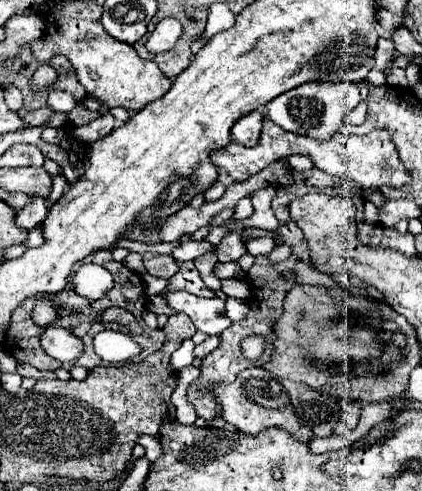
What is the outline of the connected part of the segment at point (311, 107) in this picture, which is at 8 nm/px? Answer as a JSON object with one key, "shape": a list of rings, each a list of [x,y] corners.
{"shape":[[[306,82],[278,96],[278,100],[266,104],[264,110],[266,118],[270,118],[274,124],[278,124],[288,132],[296,132],[318,140],[328,140],[334,132],[340,130],[346,114],[354,106],[358,106],[358,102],[360,102],[360,90],[354,82]]]}

